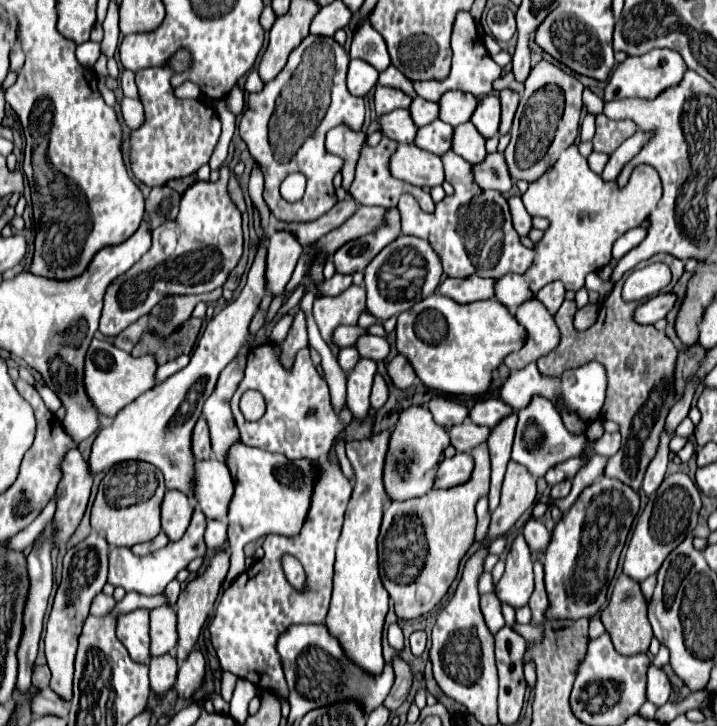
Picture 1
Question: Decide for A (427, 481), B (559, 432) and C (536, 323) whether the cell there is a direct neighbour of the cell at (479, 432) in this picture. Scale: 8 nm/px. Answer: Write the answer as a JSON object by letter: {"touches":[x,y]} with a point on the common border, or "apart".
{"A":{"touches":[449,436]},"B":"apart","C":"apart"}

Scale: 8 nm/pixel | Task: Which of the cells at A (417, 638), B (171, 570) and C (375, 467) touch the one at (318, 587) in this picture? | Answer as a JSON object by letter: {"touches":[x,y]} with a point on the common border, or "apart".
{"A":"apart","B":"apart","C":{"touches":[333,565]}}

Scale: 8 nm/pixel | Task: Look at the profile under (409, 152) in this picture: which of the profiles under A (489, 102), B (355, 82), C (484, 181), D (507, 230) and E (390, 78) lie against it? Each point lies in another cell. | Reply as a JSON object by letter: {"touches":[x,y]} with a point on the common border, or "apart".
{"A":"apart","B":"apart","C":"apart","D":{"touches":[443,167]},"E":"apart"}

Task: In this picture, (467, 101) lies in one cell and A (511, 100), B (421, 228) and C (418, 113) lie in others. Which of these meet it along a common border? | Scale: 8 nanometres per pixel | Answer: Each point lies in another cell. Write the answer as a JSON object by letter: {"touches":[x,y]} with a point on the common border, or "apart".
{"A":"apart","B":"apart","C":{"touches":[439,109]}}

